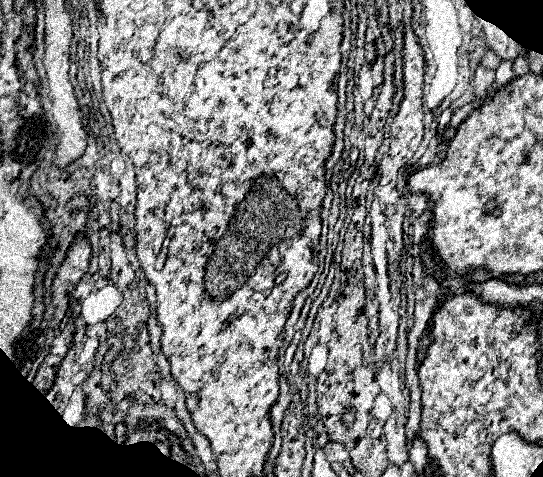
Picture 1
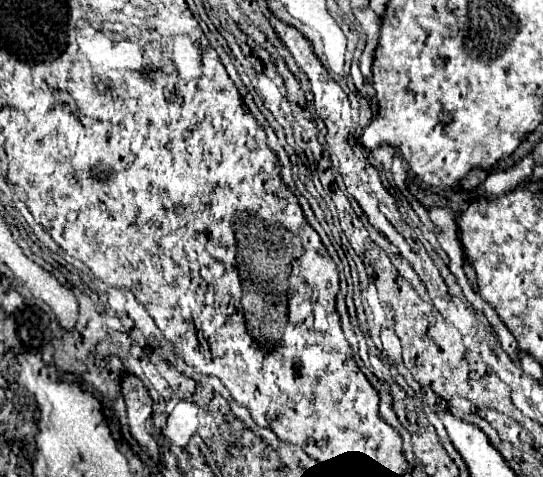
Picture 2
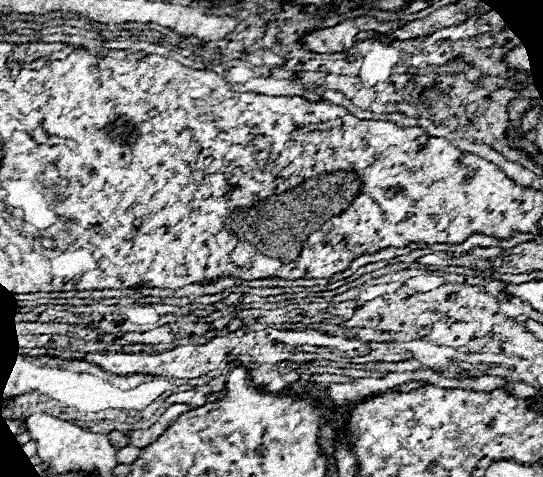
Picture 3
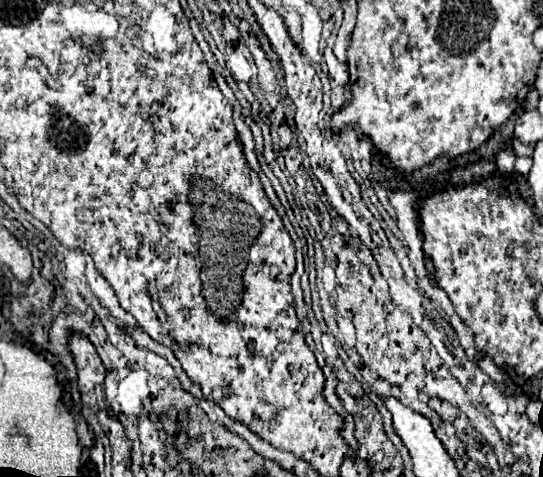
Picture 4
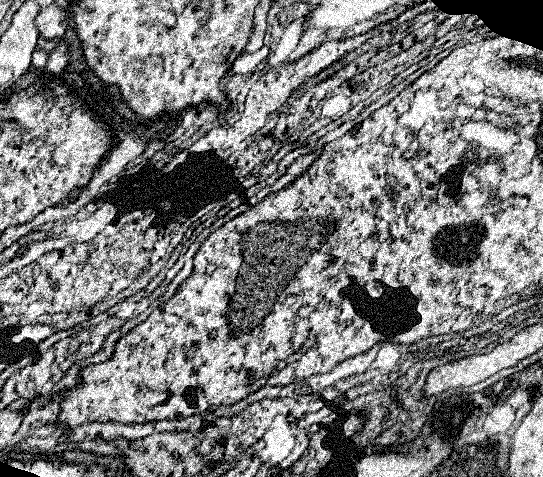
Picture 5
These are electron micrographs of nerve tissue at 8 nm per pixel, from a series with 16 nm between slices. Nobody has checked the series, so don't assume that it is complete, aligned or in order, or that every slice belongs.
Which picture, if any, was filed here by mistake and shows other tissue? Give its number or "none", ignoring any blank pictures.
none

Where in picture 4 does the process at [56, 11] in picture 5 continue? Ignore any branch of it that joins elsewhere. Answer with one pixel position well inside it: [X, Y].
[531, 128]

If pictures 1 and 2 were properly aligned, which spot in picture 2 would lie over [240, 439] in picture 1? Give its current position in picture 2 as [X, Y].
[374, 452]

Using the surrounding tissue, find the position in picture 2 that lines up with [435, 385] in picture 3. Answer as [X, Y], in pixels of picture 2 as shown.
[484, 299]

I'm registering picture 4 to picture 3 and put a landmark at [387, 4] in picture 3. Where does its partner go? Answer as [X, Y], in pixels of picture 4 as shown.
[83, 430]

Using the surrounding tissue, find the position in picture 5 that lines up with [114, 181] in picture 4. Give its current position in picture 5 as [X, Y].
[393, 265]

